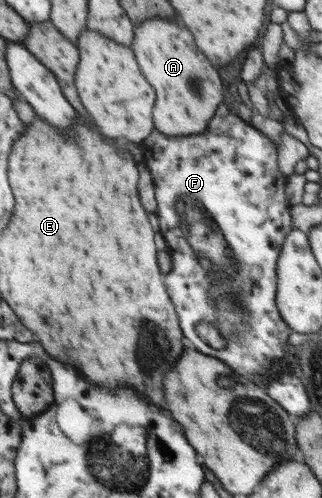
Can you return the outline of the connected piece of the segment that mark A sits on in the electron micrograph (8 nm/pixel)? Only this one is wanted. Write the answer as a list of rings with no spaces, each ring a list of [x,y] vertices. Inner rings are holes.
[[[149,18],[136,26],[134,44],[130,46],[138,54],[138,66],[146,74],[146,82],[158,90],[158,106],[154,106],[154,128],[166,136],[200,134],[206,122],[222,103],[222,84],[216,70],[208,64],[204,54],[194,46],[190,32],[180,20]],[[152,24],[176,24],[176,26],[152,26]]]

